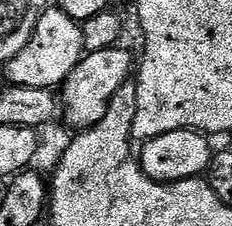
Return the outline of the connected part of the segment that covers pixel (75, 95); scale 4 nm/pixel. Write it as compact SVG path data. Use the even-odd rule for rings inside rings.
M118 45L102 51L91 51L86 54L79 65L67 77L59 91L59 103L63 108L63 119L77 129L91 129L95 124L101 123L105 115L110 114L114 106L115 93L134 74L135 55L124 51L124 46Z

